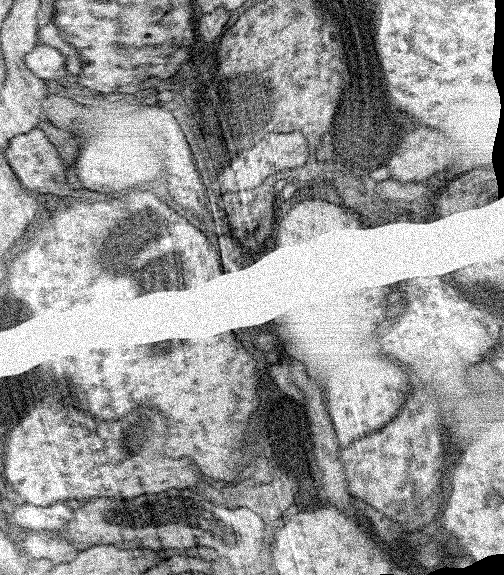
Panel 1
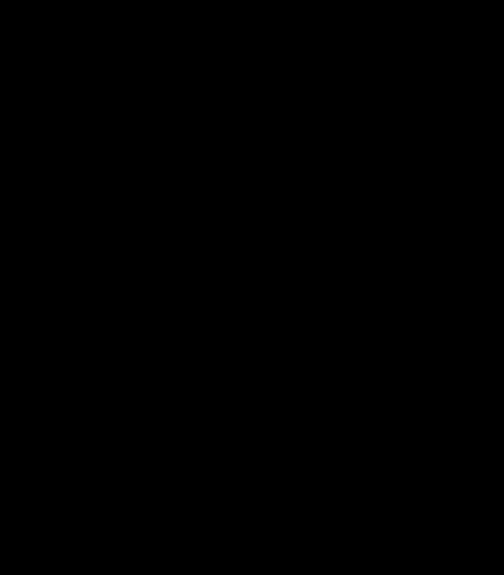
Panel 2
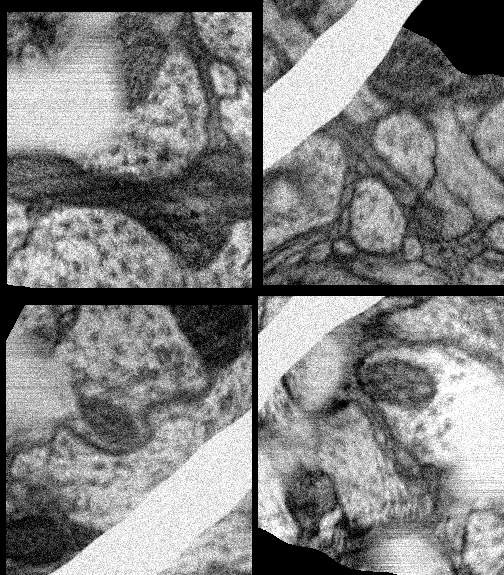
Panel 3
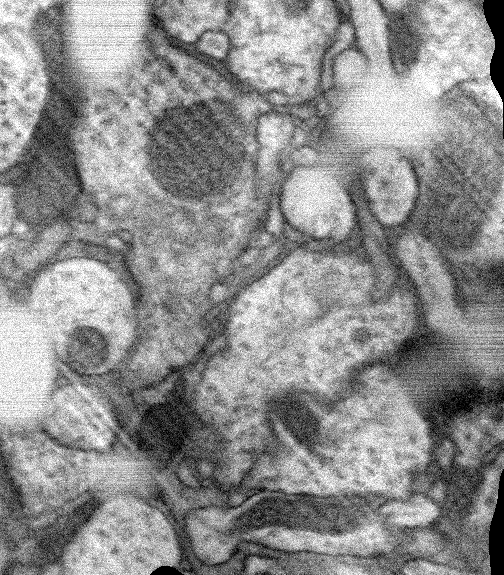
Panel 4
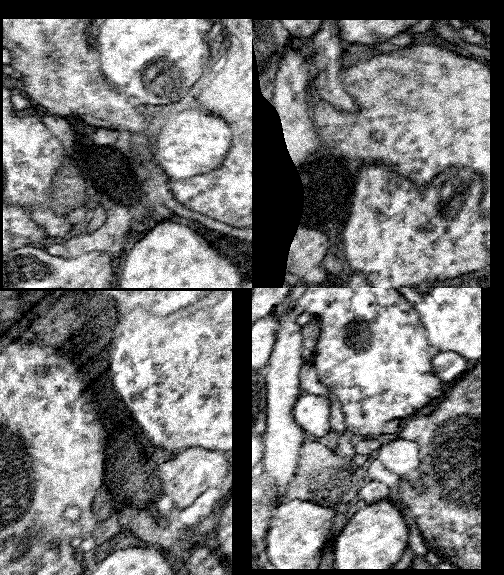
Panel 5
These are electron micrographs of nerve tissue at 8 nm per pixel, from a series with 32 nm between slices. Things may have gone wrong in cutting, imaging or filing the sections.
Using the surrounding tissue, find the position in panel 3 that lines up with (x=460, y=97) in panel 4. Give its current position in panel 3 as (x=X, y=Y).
(x=498, y=81)

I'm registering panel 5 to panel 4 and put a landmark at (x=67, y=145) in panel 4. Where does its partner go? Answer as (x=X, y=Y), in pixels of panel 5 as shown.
(x=107, y=438)

